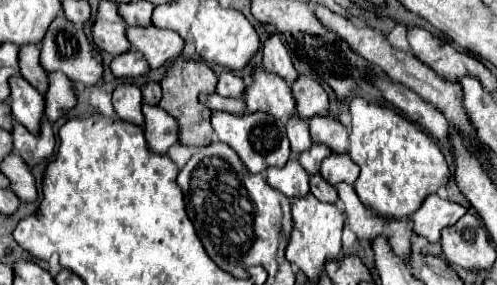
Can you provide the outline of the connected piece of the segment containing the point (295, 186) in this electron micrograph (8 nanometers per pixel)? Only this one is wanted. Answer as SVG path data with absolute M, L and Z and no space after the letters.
M289 158L287 166L283 168L271 168L265 172L267 182L283 192L289 200L293 198L303 198L309 194L309 174L299 166L297 158Z

